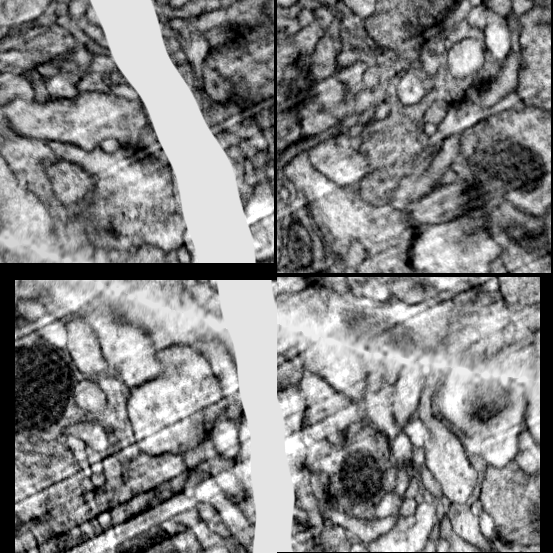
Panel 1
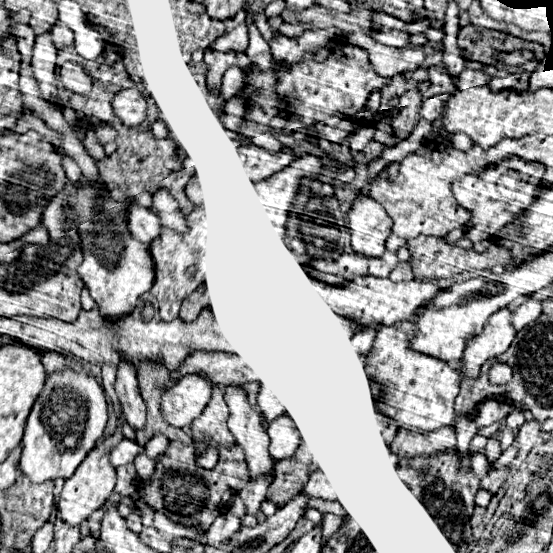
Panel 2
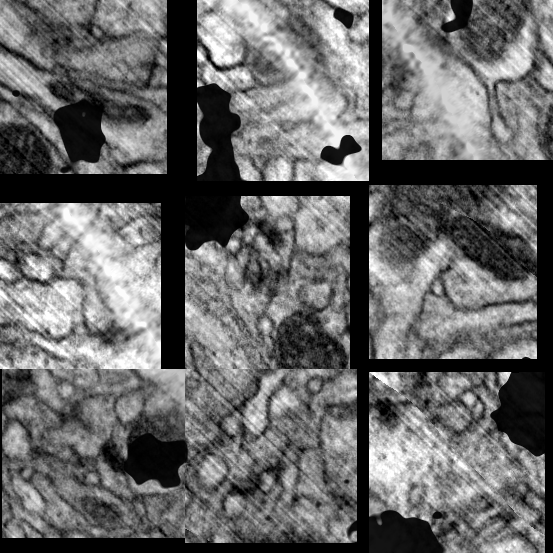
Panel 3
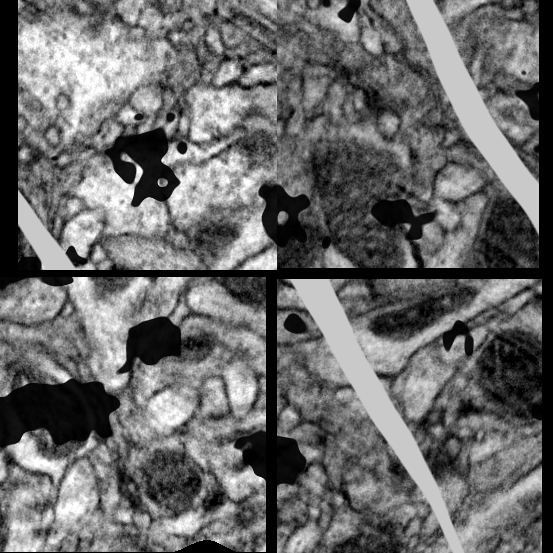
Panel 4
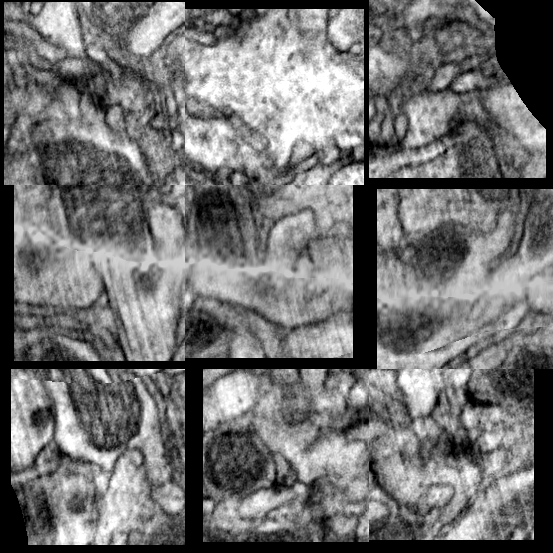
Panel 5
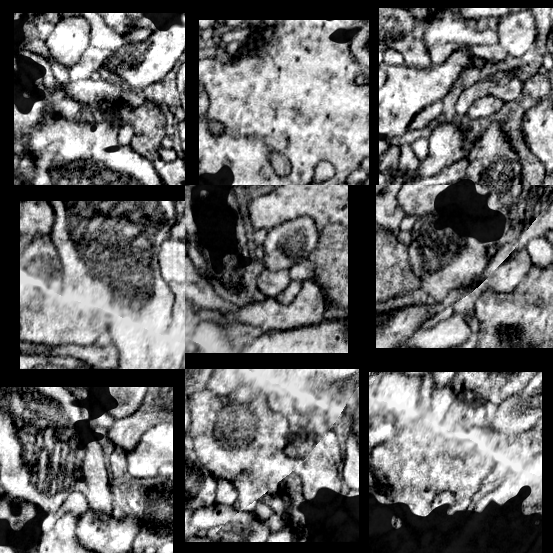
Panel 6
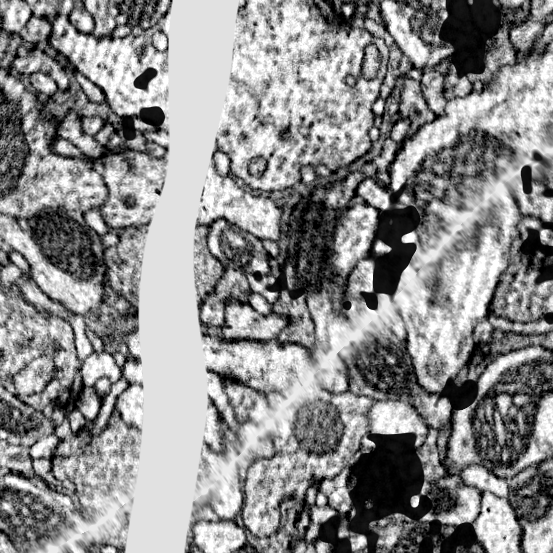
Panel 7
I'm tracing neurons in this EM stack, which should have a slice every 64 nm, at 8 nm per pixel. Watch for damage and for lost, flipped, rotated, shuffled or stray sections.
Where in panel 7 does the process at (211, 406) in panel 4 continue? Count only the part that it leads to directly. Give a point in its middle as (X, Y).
(335, 380)

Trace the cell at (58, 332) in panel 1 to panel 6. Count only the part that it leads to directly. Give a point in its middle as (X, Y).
(453, 331)

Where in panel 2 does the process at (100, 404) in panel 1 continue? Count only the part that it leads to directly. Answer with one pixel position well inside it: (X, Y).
(501, 373)

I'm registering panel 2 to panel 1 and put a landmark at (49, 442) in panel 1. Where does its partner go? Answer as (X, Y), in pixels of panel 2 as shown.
(542, 419)

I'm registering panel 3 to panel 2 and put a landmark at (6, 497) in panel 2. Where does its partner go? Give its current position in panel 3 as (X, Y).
(543, 97)

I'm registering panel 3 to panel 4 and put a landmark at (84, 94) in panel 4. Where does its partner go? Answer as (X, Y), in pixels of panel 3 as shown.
(396, 482)

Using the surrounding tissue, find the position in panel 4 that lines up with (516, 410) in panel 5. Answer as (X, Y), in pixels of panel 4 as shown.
(511, 417)

